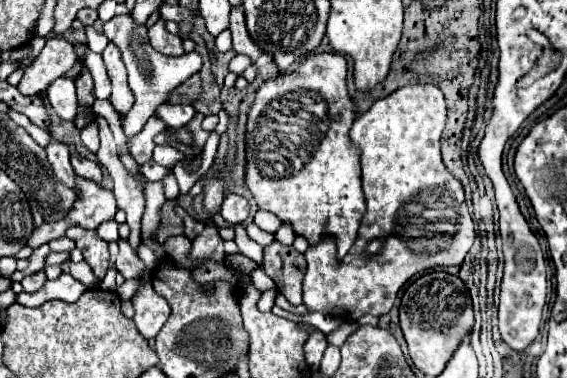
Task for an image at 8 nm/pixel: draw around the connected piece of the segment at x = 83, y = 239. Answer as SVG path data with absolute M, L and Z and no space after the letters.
M70 227L66 231L66 237L76 241L76 247L84 253L84 261L92 267L98 281L104 279L110 263L108 263L108 243L102 241L95 230L81 227Z

